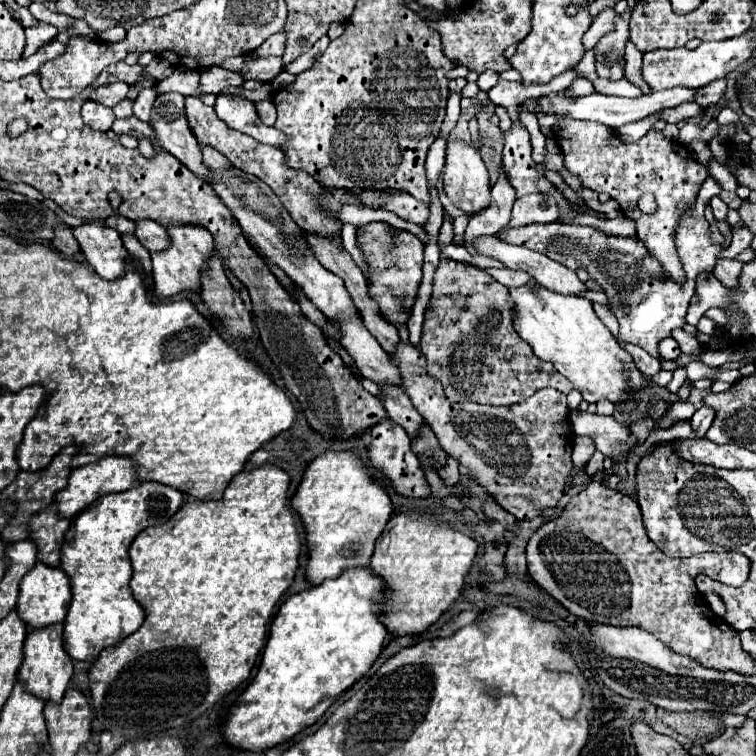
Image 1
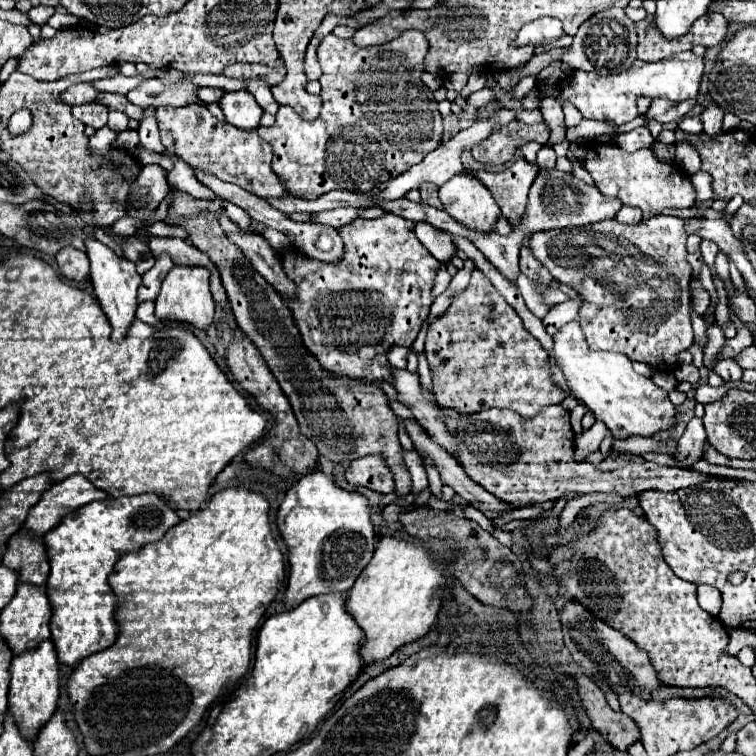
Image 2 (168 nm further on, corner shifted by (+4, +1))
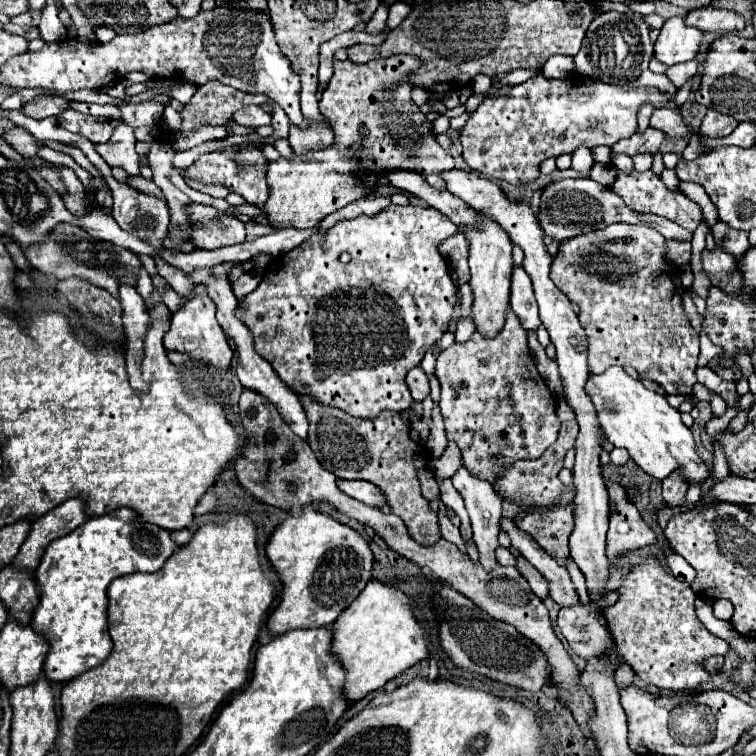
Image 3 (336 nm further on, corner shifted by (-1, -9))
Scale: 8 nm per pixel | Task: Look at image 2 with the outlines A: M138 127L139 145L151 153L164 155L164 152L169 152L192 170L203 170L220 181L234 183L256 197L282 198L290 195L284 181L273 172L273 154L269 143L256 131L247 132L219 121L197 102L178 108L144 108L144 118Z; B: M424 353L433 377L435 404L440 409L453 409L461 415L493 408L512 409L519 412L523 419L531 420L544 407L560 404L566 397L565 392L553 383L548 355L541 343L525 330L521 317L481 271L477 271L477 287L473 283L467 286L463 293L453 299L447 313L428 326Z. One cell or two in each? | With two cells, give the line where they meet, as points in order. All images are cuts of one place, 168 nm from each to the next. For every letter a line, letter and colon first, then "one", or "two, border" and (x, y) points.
A: two, border (155, 108), (153, 116), (159, 129), (160, 141), (166, 151)
B: one

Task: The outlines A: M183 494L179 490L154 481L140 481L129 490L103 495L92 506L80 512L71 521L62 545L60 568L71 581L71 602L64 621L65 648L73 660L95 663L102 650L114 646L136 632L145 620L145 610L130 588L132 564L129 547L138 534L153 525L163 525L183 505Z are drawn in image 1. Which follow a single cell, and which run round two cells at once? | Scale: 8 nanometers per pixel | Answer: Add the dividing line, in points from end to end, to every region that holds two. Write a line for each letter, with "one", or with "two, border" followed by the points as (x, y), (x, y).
A: one

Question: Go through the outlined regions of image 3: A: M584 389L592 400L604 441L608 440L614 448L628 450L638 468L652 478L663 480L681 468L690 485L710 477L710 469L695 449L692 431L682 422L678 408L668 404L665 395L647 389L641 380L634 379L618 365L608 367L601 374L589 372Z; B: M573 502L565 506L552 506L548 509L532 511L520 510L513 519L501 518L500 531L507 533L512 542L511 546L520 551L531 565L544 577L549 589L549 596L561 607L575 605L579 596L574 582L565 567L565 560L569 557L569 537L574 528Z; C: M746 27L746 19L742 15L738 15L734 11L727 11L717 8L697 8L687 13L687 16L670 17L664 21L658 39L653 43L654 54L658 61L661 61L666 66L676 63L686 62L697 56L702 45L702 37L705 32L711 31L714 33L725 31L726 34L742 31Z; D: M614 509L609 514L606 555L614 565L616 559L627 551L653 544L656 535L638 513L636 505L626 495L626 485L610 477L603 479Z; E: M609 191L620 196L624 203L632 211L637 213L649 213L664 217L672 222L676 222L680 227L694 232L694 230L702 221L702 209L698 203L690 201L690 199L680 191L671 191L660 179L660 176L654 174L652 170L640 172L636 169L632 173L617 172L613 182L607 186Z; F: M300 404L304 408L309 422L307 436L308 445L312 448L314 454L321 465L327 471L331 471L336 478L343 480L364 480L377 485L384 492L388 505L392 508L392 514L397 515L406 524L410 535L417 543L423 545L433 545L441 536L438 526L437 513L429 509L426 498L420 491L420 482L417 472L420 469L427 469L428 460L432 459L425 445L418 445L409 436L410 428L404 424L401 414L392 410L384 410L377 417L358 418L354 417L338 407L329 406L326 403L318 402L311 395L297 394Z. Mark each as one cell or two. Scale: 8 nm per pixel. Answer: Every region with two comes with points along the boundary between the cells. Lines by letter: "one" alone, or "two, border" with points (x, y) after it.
A: one
B: two, border (515, 520), (514, 522), (518, 527), (527, 532), (564, 566)
C: two, border (686, 16), (685, 22), (687, 24), (698, 26), (705, 31)
D: one
E: one
F: one

